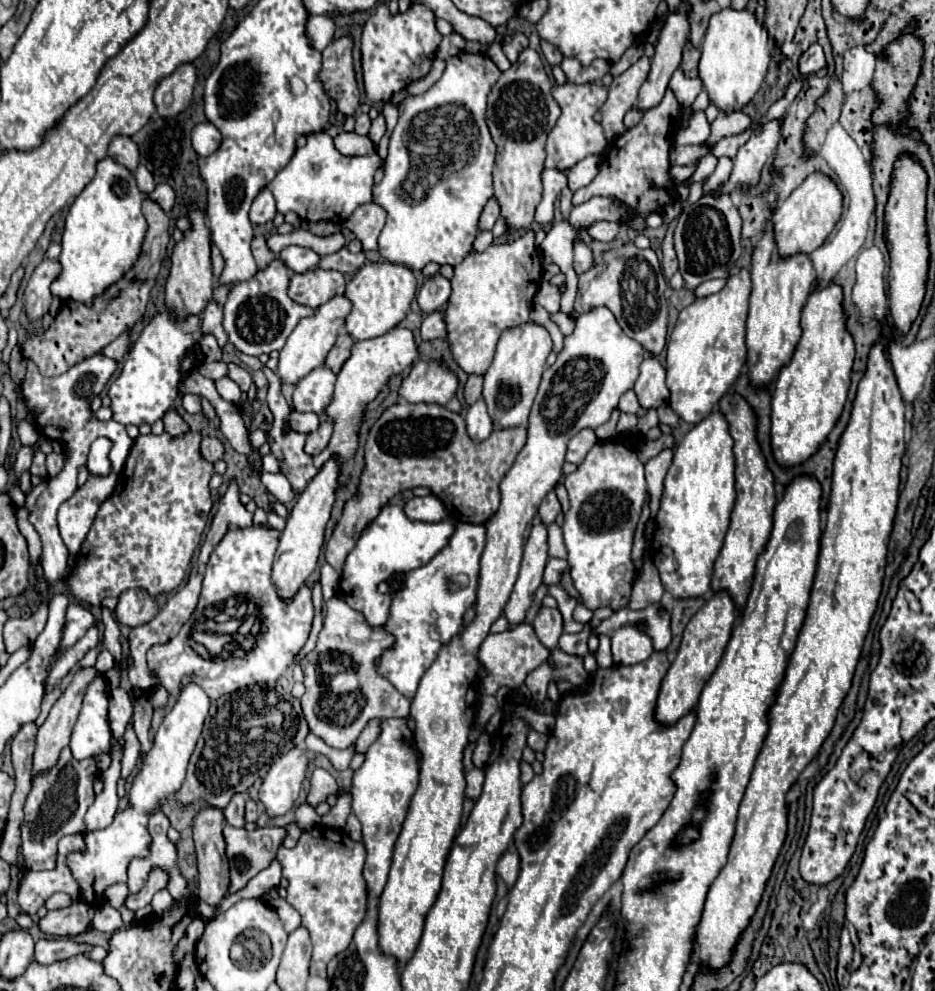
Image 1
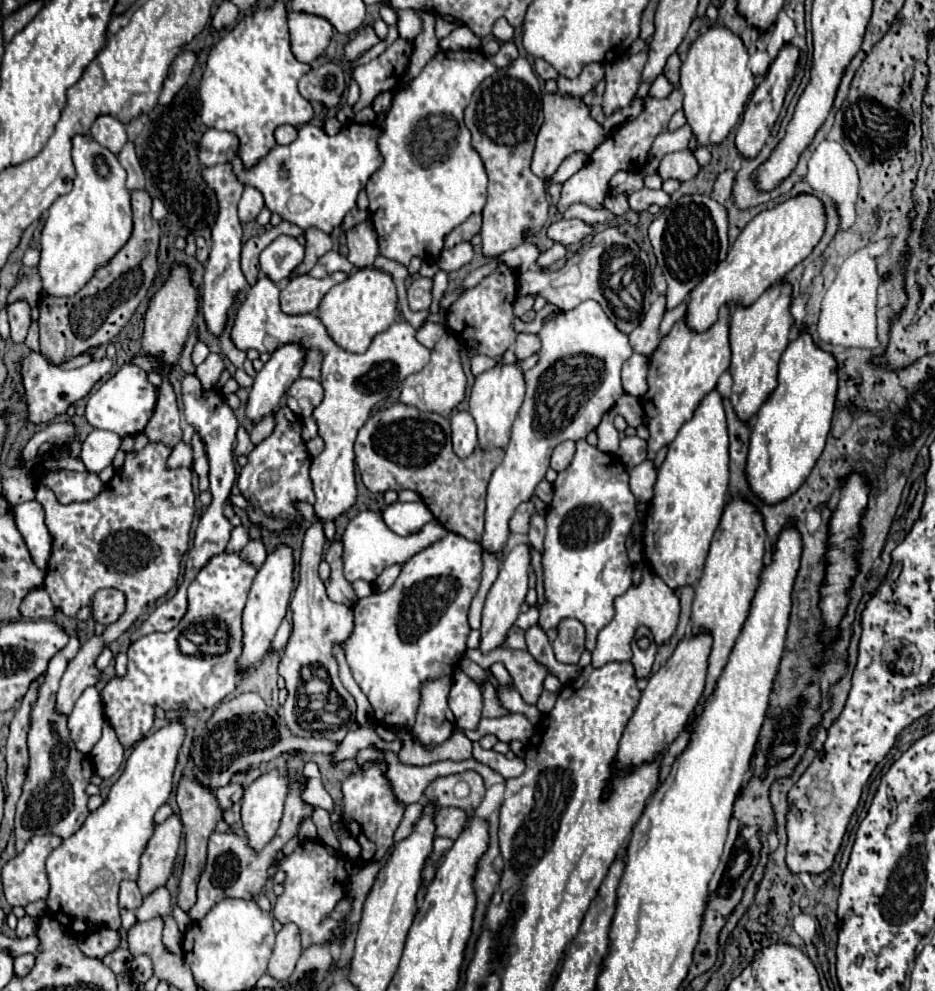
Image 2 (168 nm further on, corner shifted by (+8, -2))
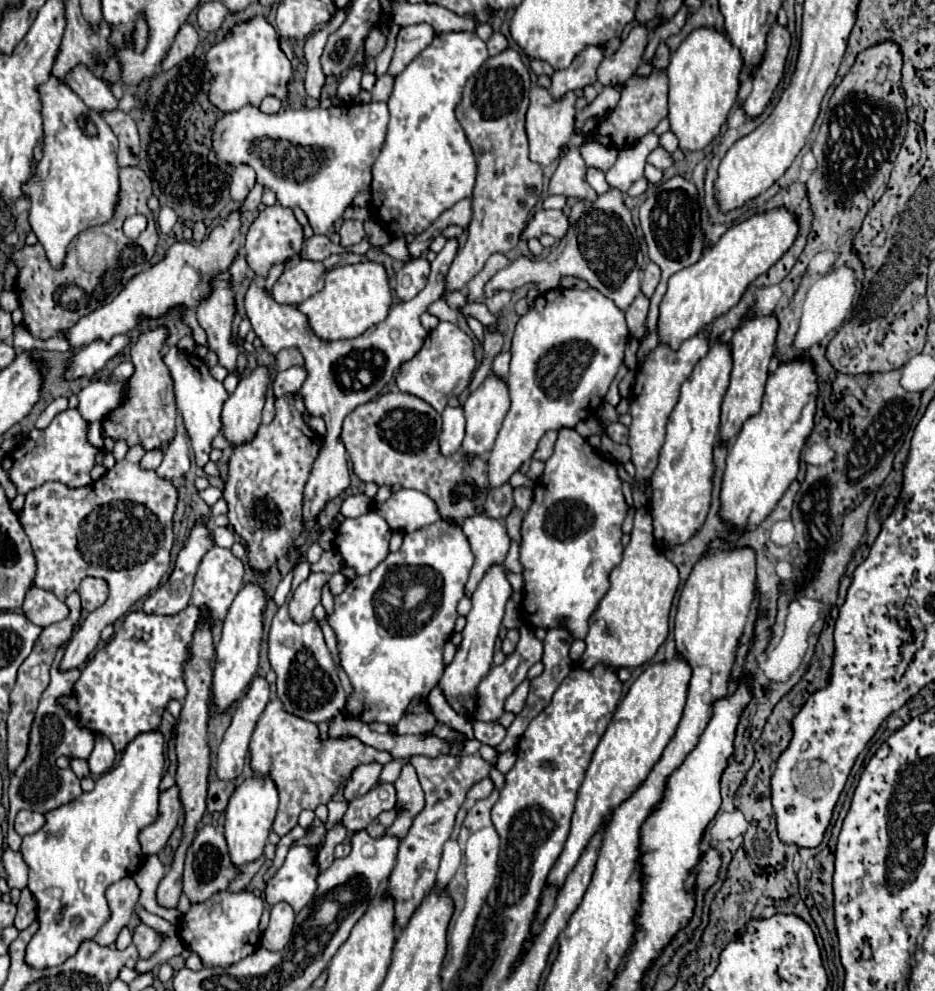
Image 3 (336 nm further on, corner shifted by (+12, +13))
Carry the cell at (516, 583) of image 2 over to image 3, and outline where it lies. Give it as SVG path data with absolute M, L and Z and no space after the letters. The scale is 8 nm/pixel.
M494 564L480 580L476 592L472 594L472 610L466 618L466 628L462 632L462 646L456 652L452 664L444 670L444 676L440 680L440 688L444 690L448 702L460 712L464 710L464 702L476 696L476 686L480 684L480 680L488 674L492 666L492 654L494 654L494 644L496 644L502 618L504 618L504 606L512 594L512 586L506 578L506 572L508 570L504 564Z

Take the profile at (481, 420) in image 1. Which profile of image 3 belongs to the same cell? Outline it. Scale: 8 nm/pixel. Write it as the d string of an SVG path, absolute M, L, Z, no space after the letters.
M446 406L442 412L442 432L440 432L440 450L444 456L450 456L460 450L462 440L464 440L464 430L466 430L466 418L462 406Z

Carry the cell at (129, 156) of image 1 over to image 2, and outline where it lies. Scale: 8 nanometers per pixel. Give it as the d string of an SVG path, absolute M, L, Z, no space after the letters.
M98 115L90 127L90 135L100 145L108 147L112 153L118 153L124 147L124 143L128 141L124 125L112 115Z

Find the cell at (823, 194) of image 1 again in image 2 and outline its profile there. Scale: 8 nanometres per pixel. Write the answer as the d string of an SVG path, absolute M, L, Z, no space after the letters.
M798 195L788 199L774 209L758 213L738 235L728 251L728 257L716 267L712 275L706 275L692 291L684 321L690 331L702 333L710 329L718 311L724 305L748 307L752 305L768 287L778 283L790 269L804 261L812 249L818 245L826 227L826 215L820 199L814 195Z

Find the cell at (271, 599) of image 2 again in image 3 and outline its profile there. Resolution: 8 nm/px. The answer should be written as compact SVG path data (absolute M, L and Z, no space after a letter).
M248 582L236 594L228 616L222 624L222 636L216 646L216 668L214 668L214 702L218 710L226 710L238 700L258 670L262 632L264 632L264 610L268 604L268 592L258 582Z

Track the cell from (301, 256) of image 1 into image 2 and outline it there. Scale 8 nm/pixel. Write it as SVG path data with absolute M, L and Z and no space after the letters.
M290 235L276 237L260 253L260 271L274 283L284 281L304 259L304 247Z

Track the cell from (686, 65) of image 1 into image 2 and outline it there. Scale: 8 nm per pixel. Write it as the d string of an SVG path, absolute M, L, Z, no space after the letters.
M674 53L670 59L668 59L668 63L666 63L666 67L664 67L664 77L674 85L674 87L678 87L678 75L680 75L680 65L682 65L682 61L680 61L680 57Z

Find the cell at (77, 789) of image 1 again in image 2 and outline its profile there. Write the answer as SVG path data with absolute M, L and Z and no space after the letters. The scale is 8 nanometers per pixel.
M72 635L68 645L60 649L48 663L46 679L40 685L38 701L32 707L32 727L28 733L28 747L30 747L30 765L28 765L28 775L24 783L24 791L16 803L16 853L22 853L24 843L32 835L44 835L44 833L54 833L62 839L70 837L84 819L88 817L88 795L86 795L86 785L90 783L90 777L94 773L92 761L88 755L80 753L68 731L68 717L60 715L56 711L56 691L60 677L68 665L68 661L78 653L80 643L78 637Z

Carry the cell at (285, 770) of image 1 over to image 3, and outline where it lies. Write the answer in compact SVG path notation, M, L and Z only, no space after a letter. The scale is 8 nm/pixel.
M252 776L246 778L232 794L228 808L226 808L226 824L224 836L230 848L232 862L236 866L244 866L258 858L264 852L268 842L268 834L272 830L272 822L278 808L278 788L270 776Z

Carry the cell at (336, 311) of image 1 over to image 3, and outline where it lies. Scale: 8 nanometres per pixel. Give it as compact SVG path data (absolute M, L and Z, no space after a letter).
M256 366L244 376L238 388L230 394L222 410L222 432L232 446L250 440L260 426L260 412L264 408L266 390L270 386L268 366Z

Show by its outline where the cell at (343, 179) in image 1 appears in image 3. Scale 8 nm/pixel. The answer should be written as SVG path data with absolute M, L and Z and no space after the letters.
M370 102L370 104L350 104L350 106L332 106L330 109L314 108L314 110L280 110L278 114L262 114L258 108L242 108L238 112L230 112L230 114L224 114L216 126L214 126L214 132L212 132L212 148L216 152L216 158L224 164L232 164L232 166L238 166L238 164L248 164L250 168L254 168L256 176L258 176L258 184L262 184L264 188L272 190L278 198L278 202L286 208L294 208L294 206L300 206L306 216L308 216L308 222L314 230L314 234L328 234L328 230L332 228L332 224L342 218L342 212L352 204L352 198L362 192L362 190L370 190L370 182L372 182L372 174L370 174L370 168L376 160L376 156L380 154L382 146L384 146L384 140L386 140L386 126L388 126L388 112L386 112L386 102Z

